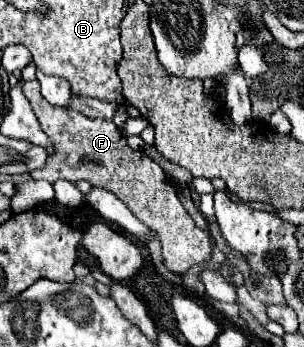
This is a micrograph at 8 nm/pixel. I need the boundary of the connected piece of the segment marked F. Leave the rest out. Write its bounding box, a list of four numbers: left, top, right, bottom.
[22,82,212,274]

